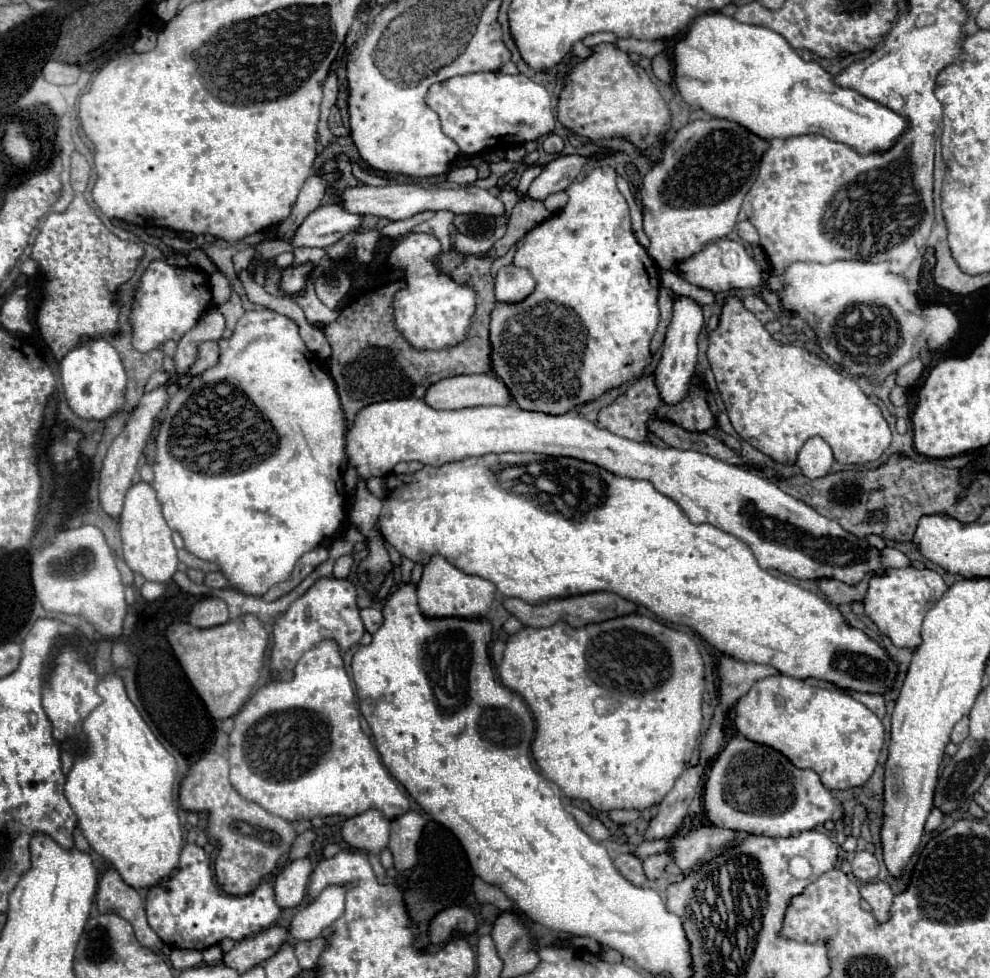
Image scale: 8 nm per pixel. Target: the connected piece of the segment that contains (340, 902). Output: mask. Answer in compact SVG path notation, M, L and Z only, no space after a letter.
M340 885L326 887L320 895L328 895L328 899L318 897L316 901L312 901L294 915L290 923L290 935L296 941L316 939L322 933L322 929L332 925L344 913L346 893L348 887L340 887Z

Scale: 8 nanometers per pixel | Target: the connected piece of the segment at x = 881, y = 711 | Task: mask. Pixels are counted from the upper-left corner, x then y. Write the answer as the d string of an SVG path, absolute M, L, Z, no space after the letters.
M848 691L854 699L858 699L860 703L864 703L870 711L874 711L880 719L886 715L886 703L884 703L884 697L882 695L868 695L868 693L854 693L854 691Z

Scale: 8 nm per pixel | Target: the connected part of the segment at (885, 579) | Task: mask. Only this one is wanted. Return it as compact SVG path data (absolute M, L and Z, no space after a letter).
M888 569L886 575L870 579L870 587L864 599L866 615L874 621L874 625L888 637L896 647L908 647L916 649L920 639L920 625L926 615L926 611L942 597L946 591L944 579L934 569Z

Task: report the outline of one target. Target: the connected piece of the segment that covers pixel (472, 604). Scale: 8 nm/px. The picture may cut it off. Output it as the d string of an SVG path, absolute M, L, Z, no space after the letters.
M434 555L430 563L424 565L424 573L418 583L418 603L426 617L486 617L494 593L496 585L492 581L486 581L478 575L464 575L460 569L446 563L446 559L440 555Z

